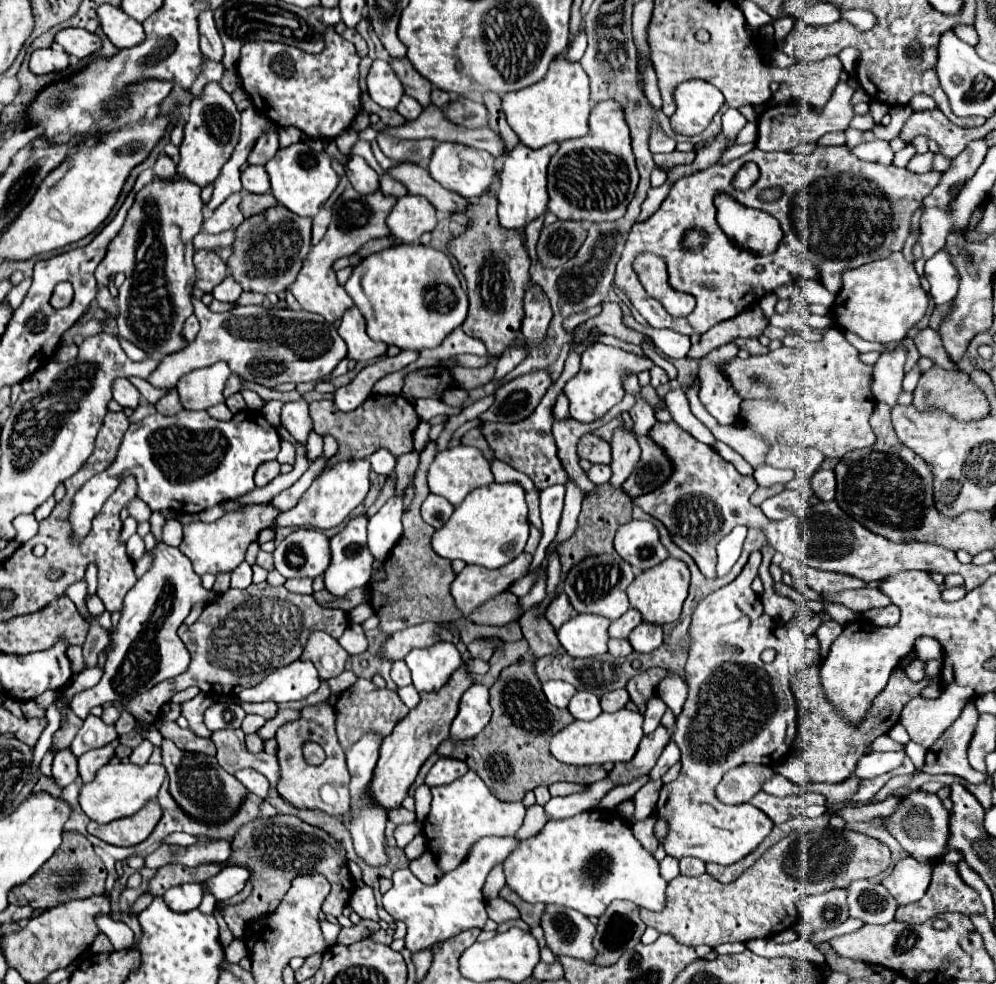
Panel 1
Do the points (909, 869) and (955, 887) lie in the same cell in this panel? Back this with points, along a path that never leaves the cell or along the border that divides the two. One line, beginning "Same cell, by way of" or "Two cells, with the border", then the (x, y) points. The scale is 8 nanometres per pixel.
Two cells, with the border (899, 906), (915, 903), (926, 894), (926, 891), (928, 890), (928, 887), (931, 883), (935, 862)

